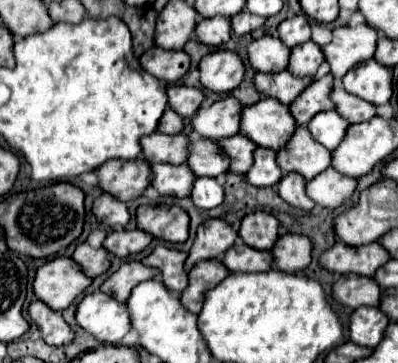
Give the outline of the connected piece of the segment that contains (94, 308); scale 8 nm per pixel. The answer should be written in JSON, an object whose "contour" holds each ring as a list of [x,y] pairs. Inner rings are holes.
{"contour":[[[102,291],[86,295],[74,317],[84,331],[104,345],[118,343],[130,331],[130,315],[126,305]]]}

